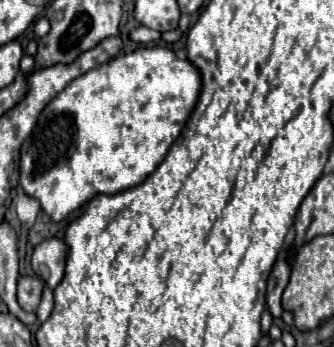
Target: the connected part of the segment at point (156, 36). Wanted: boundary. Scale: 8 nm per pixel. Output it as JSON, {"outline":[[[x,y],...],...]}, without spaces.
{"outline":[[[143,25],[140,26],[140,34],[129,34],[129,38],[138,44],[155,43],[160,40],[160,37],[161,33]]]}

